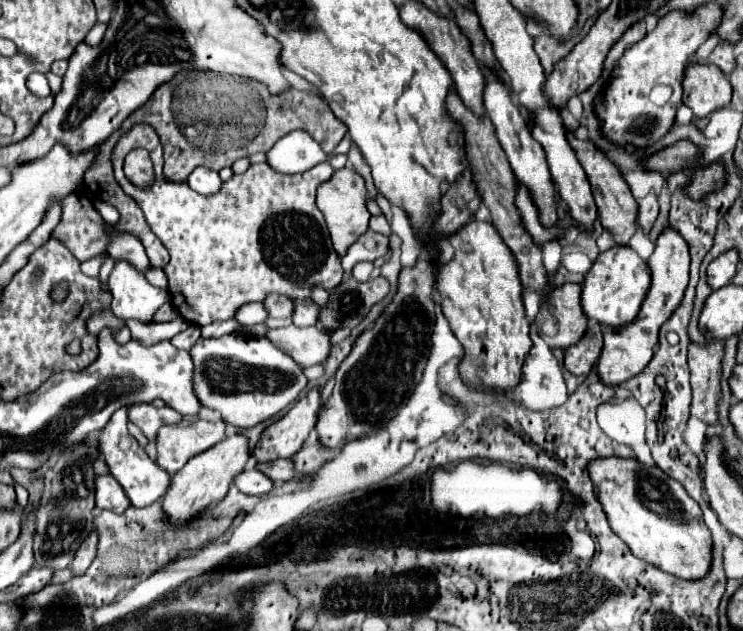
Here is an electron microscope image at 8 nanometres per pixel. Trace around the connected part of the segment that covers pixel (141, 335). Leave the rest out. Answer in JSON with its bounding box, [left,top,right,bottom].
[124,316,188,346]

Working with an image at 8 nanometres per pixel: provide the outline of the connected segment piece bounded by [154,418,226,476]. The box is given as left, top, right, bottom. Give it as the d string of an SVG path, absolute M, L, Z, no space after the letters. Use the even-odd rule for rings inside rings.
M198 418L188 424L162 426L156 434L156 464L174 476L188 458L224 440L226 424Z

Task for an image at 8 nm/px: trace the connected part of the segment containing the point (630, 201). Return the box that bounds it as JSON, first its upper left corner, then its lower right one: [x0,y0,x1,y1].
[568,134,638,246]

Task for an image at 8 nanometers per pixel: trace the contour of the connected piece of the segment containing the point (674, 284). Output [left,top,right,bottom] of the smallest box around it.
[596,228,690,386]

